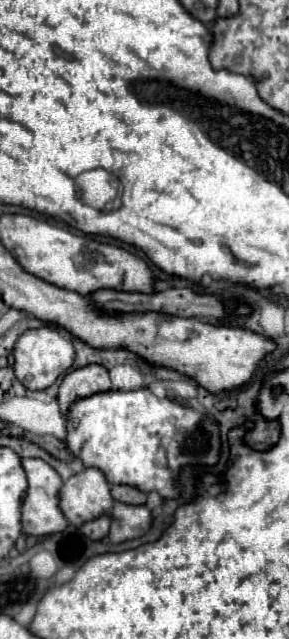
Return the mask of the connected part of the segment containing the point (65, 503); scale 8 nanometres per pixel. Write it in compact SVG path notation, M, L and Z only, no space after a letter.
M85 469L65 481L59 493L59 505L67 521L81 527L113 509L113 497L109 493L109 483L99 469Z

